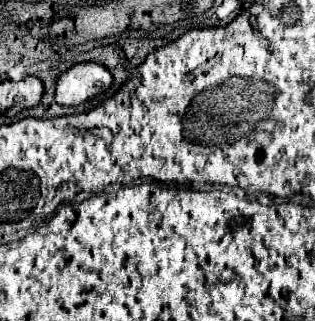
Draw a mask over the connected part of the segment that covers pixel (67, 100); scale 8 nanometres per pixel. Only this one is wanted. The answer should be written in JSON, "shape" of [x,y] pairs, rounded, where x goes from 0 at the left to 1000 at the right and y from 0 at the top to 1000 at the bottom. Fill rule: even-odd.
{"shape":[[[263,193],[213,218],[181,249],[175,312],[200,330],[251,330],[283,305],[314,299],[359,262],[346,212],[308,193]]]}

